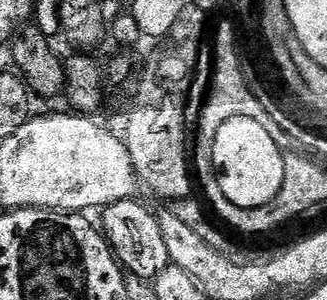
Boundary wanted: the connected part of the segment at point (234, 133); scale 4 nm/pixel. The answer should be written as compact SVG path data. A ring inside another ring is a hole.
M232 118L220 126L212 146L212 162L224 198L241 208L259 208L272 203L284 186L284 153L252 118Z

